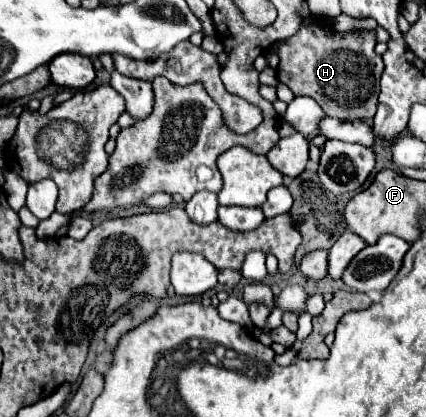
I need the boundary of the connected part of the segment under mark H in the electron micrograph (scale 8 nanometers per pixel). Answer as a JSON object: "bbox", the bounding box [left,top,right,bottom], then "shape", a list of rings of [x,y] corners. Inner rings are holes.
{"bbox":[277,20,385,120],"shape":[[[319,20],[311,28],[301,26],[297,36],[287,38],[279,48],[279,60],[281,60],[279,68],[277,68],[279,82],[287,84],[295,96],[311,96],[313,100],[317,100],[317,104],[323,108],[323,112],[331,118],[371,120],[377,110],[379,78],[385,68],[383,60],[373,52],[373,40],[375,40],[375,32],[363,32],[361,36],[347,32],[345,38],[337,38],[333,28],[323,20]]]}

